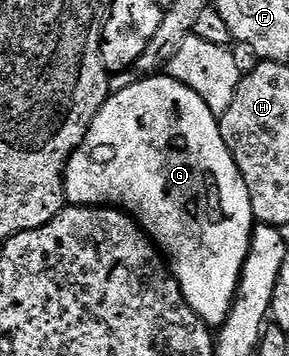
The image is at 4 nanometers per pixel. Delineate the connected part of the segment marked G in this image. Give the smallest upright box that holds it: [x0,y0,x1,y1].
[64,73,254,329]

